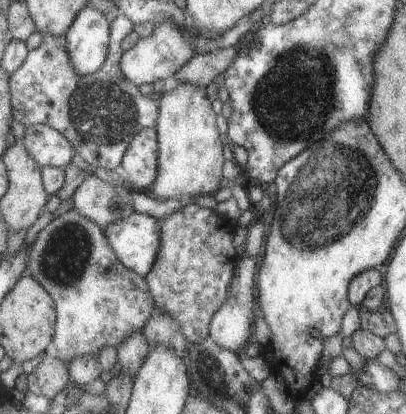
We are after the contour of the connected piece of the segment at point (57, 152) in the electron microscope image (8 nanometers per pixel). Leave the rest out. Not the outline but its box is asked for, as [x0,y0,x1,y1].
[23,124,75,168]

